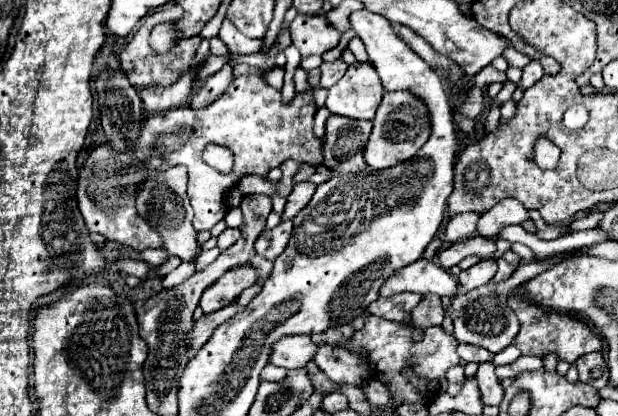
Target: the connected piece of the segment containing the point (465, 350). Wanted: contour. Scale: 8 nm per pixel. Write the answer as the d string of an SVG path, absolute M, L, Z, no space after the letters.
M458 345L458 355L464 361L474 361L474 363L486 363L486 361L492 361L494 357L490 351L476 345Z

